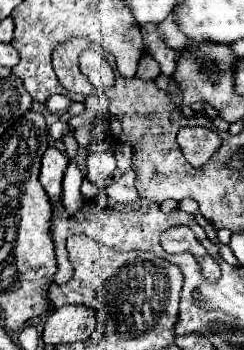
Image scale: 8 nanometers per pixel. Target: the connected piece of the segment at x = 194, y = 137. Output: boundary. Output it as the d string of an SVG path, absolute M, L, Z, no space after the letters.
M182 127L178 131L178 145L184 157L194 165L202 167L212 153L222 145L220 135L206 127Z

